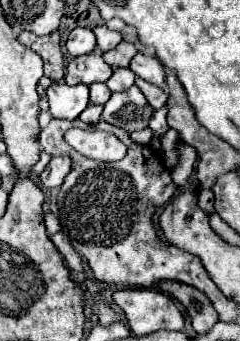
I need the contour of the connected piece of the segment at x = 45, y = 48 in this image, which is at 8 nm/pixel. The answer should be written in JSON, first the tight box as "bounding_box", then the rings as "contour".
{"bounding_box":[19,32,63,82],"contour":[[[21,32],[19,42],[33,48],[45,62],[45,76],[49,76],[53,82],[59,82],[63,78],[63,54],[59,46],[59,34],[53,32],[49,36],[35,36],[31,32]]]}

